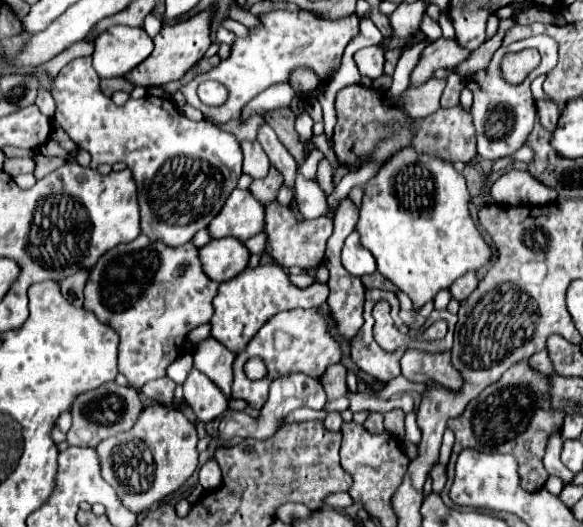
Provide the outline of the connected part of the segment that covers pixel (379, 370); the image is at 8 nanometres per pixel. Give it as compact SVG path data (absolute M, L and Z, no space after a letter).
M368 289L366 291L366 303L364 303L364 325L360 327L360 331L356 333L356 337L352 339L352 351L354 351L354 363L366 371L368 375L376 377L378 381L390 381L394 379L396 375L396 361L402 357L404 351L392 351L392 353L386 353L380 345L376 345L376 341L373 335L374 317L372 311L374 305L380 301L380 299L386 299L392 303L391 316L395 325L401 330L410 330L410 328L399 317L400 313L400 301L396 297L396 293L392 291L384 291L384 289Z

